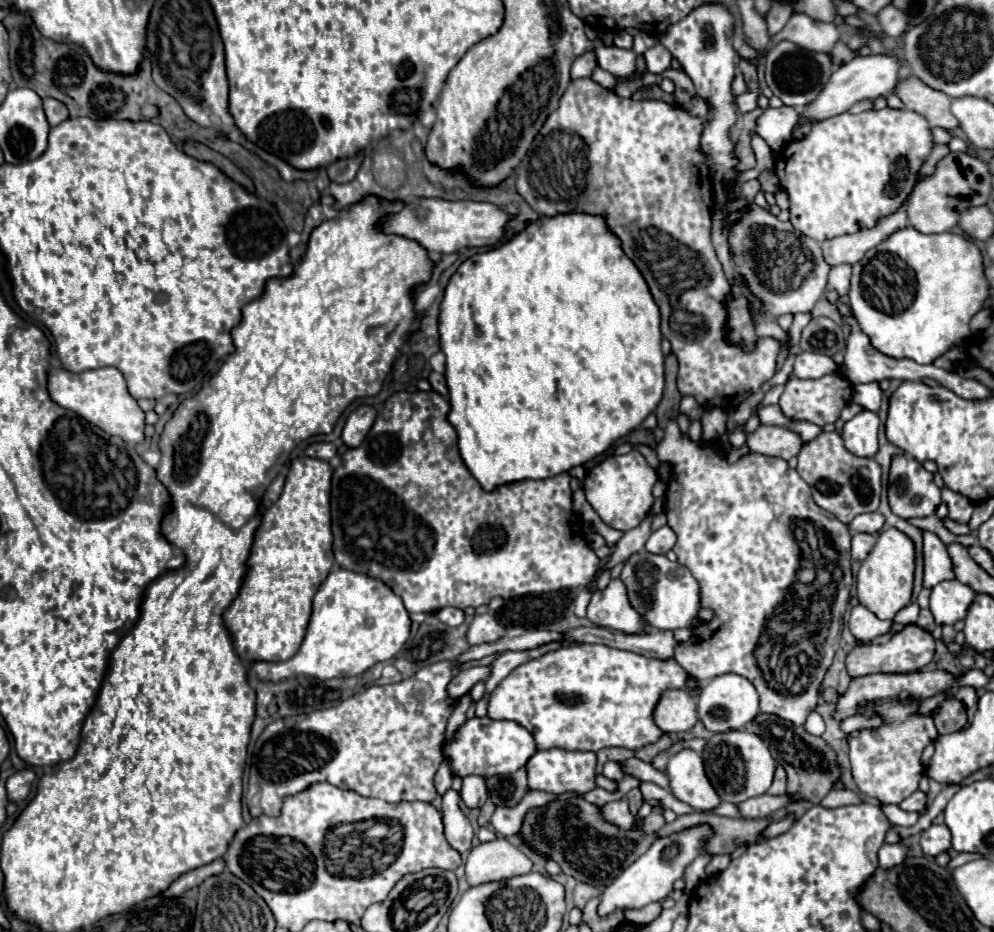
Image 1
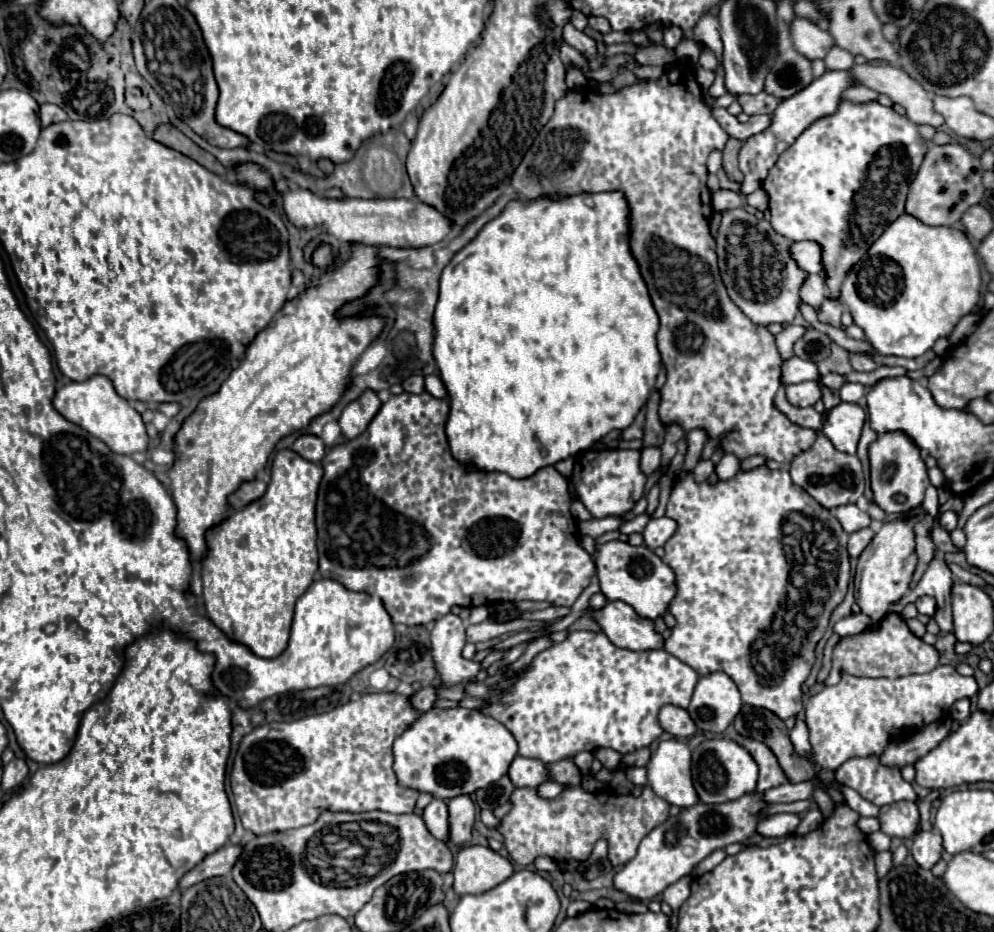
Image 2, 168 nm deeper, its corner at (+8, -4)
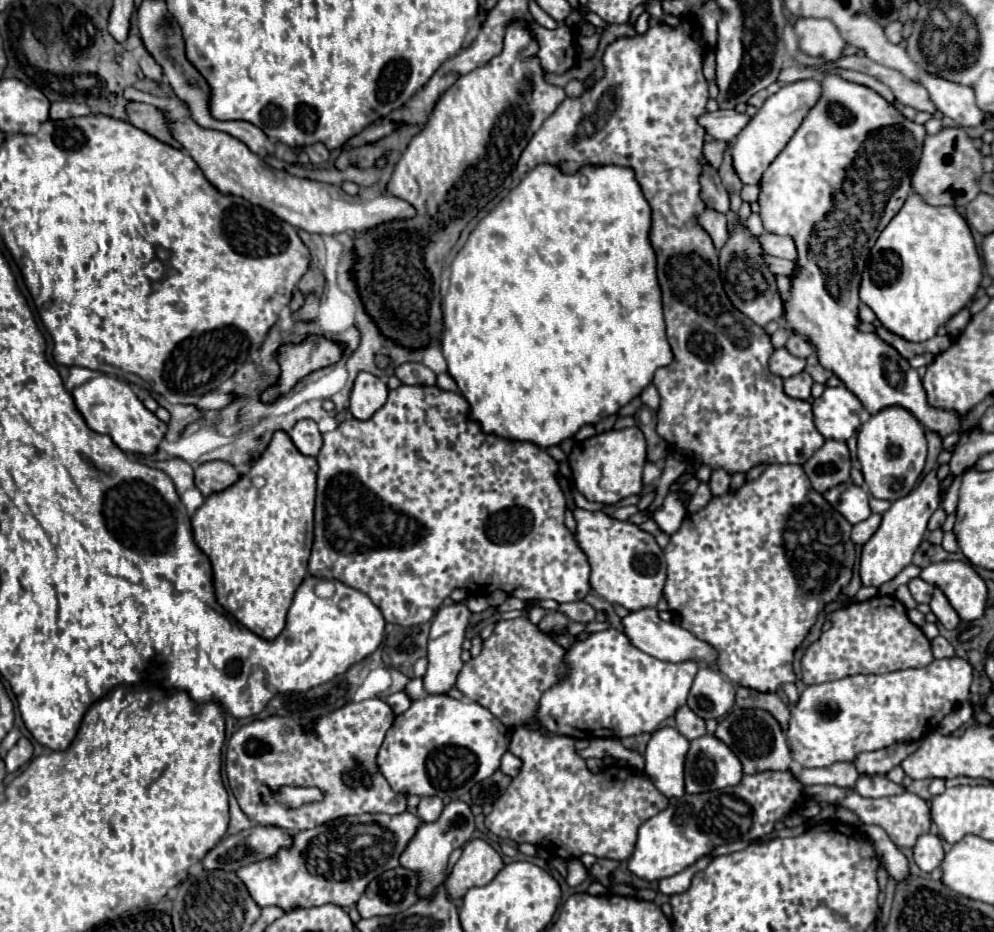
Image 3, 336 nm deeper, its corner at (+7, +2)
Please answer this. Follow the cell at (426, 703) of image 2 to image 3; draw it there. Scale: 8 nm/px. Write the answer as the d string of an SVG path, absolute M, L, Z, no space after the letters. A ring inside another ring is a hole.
M405 692L389 694L389 696L385 698L385 702L393 708L393 714L395 714L395 716L397 716L397 714L401 714L401 712L405 712L405 710L411 706L411 700L407 698L407 694L405 694Z

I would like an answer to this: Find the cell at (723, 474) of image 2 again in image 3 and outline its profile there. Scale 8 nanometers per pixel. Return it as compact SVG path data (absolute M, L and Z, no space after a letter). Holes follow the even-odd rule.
M713 470L711 472L711 480L709 480L709 486L711 486L711 494L713 496L721 496L729 490L729 480L731 476L725 472L725 470Z

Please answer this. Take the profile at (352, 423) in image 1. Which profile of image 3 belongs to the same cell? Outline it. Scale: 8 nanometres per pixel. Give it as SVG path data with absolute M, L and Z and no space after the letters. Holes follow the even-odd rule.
M359 372L353 384L349 410L355 418L369 420L385 404L387 394L389 394L389 388L381 378L369 372Z

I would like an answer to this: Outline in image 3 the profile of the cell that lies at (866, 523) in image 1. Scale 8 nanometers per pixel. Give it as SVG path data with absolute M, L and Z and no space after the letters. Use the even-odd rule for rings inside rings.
M853 480L837 484L837 488L829 488L829 492L823 492L823 496L851 524L863 522L865 518L871 516L869 494L865 492L865 488L853 484Z

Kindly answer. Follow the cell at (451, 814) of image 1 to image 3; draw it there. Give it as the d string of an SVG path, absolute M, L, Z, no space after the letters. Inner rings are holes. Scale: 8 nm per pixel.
M421 798L419 806L417 806L417 816L423 820L423 822L433 822L439 818L443 810L443 800L441 798Z

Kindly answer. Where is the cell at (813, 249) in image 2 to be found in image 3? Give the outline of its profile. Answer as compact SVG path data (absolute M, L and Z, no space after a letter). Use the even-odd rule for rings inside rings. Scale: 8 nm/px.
M761 234L759 240L761 240L761 248L771 256L779 256L779 258L787 258L787 260L795 260L795 256L797 256L795 244L789 236Z

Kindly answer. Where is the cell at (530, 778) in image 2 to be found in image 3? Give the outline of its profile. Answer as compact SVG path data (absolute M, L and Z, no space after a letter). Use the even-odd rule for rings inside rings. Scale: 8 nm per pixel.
M505 752L505 756L501 758L501 772L505 772L507 776L515 778L519 774L519 768L521 768L521 760L517 756L513 756L511 752Z

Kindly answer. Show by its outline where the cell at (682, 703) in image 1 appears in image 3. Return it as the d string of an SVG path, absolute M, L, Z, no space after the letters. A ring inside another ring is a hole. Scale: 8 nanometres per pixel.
M683 706L677 710L675 714L675 722L677 722L677 730L687 738L687 740L695 740L707 734L705 728L705 720L701 720L689 706Z

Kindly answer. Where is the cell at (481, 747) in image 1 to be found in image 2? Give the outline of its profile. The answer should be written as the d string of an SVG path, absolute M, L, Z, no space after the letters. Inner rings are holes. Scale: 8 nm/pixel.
M432 708L394 742L394 772L402 786L430 792L434 798L444 800L474 794L478 788L498 782L516 754L518 742L512 732L480 710Z

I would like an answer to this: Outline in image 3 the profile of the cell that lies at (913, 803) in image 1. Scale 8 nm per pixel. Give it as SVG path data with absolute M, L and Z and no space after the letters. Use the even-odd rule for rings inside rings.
M809 786L809 788L805 788L805 794L819 800L819 802L845 806L847 810L855 812L859 822L863 822L863 824L879 824L889 834L889 838L901 848L913 848L917 838L921 834L927 834L931 828L931 810L929 810L927 802L923 798L919 798L917 794L911 794L911 792L903 792L903 794L889 796L889 798L863 798L855 790L851 792L849 788Z

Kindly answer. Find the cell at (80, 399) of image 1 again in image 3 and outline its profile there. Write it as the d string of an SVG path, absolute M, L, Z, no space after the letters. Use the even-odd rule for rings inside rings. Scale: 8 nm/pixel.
M97 376L73 390L73 400L77 404L77 410L83 414L87 426L99 434L111 436L111 440L123 450L123 452L135 452L135 454L155 454L161 440L165 438L167 424L161 422L153 412L149 412L143 402L135 396L131 386L125 380L119 380L115 376Z

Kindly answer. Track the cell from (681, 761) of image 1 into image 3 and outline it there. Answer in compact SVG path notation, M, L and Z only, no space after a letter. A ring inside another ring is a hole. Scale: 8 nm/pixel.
M659 728L645 750L645 772L655 788L667 798L683 796L683 762L689 750L689 740L677 732L677 728Z

